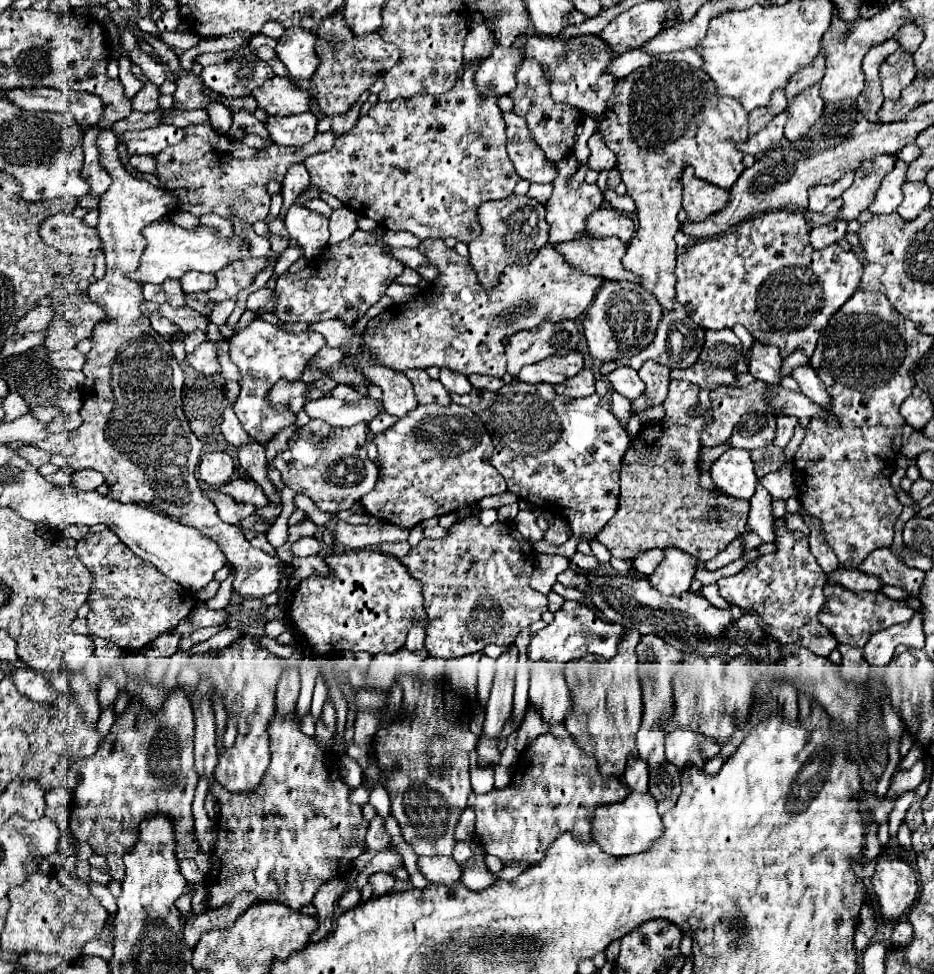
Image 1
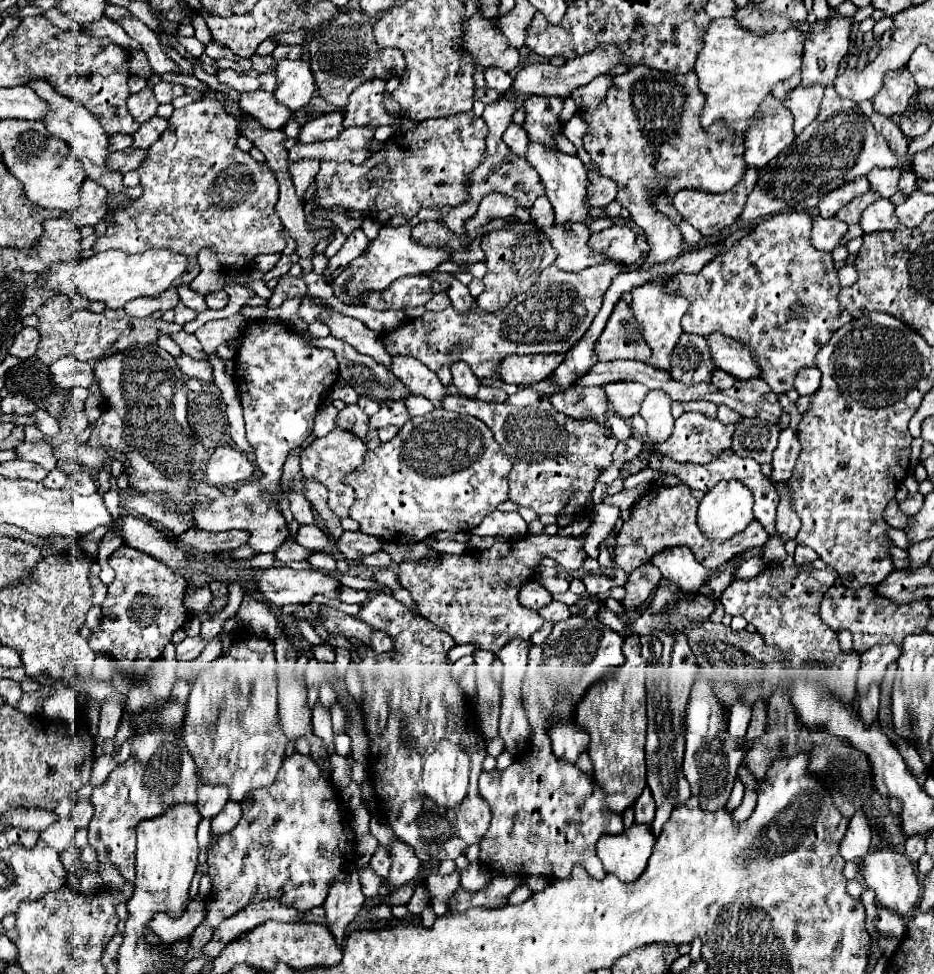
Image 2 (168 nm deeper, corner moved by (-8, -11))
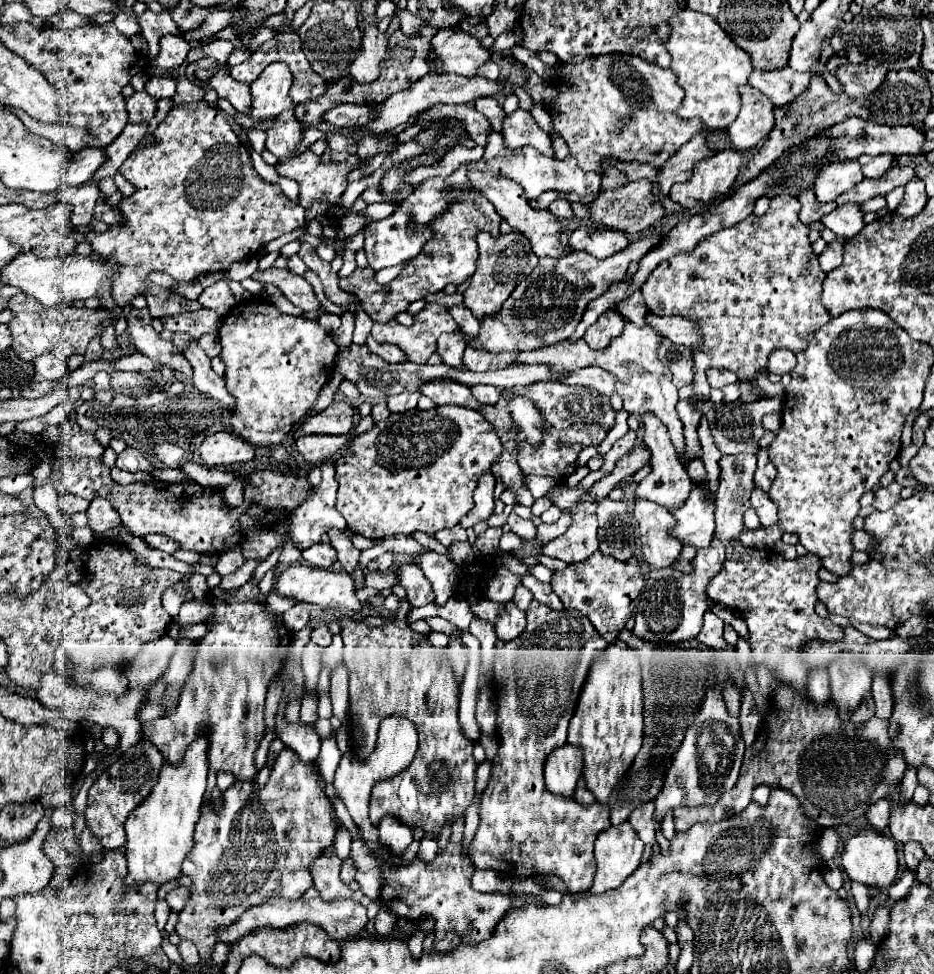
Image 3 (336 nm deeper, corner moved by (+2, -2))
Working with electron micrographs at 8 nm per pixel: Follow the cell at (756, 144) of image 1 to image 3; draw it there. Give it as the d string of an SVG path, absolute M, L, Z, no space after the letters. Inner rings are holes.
M739 86L741 112L727 128L731 142L737 150L749 150L761 146L775 126L773 104L765 94L751 86Z

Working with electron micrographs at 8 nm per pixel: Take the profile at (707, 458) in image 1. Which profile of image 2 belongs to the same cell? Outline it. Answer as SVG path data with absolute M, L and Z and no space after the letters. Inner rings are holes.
M723 451L723 455L715 457L711 463L697 465L697 463L675 463L673 459L663 459L659 455L651 455L649 457L649 467L659 467L665 473L683 479L691 489L701 489L701 491L709 491L713 485L717 485L723 479L725 481L735 479L735 481L743 483L751 491L751 495L753 495L753 501L755 501L755 505L753 505L755 519L765 527L765 531L769 535L775 533L775 509L777 509L777 503L779 503L779 495L777 495L775 485L761 473L761 465L755 459L743 459L743 457L737 457L731 451Z

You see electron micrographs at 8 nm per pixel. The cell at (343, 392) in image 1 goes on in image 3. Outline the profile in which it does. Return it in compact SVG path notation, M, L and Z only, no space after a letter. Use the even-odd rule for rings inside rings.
M333 402L323 412L309 416L297 430L295 438L305 434L347 434L353 426L355 408L347 402Z

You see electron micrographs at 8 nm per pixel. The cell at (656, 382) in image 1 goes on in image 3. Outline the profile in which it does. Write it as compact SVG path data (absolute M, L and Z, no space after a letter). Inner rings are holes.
M643 414L641 416L641 436L643 436L643 442L651 448L653 452L653 458L651 458L651 468L653 472L637 486L637 492L635 496L637 498L647 498L647 500L655 500L657 504L663 504L667 506L671 512L679 506L685 504L685 498L689 496L693 484L687 476L687 470L685 466L677 460L677 452L673 450L673 444L669 440L669 434L663 426L663 422L659 418L653 418L653 414Z

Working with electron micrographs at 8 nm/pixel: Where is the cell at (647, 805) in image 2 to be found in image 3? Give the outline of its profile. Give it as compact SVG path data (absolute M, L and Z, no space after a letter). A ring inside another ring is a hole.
M645 802L633 810L629 816L629 824L635 828L639 838L645 844L655 844L655 824L653 824L653 802Z

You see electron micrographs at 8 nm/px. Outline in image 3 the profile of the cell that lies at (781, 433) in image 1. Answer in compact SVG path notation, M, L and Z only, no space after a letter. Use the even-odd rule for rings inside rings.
M761 448L757 452L757 458L759 458L759 464L757 464L757 474L755 474L755 482L759 488L763 488L765 492L771 488L773 480L775 480L775 474L777 474L777 468L773 466L773 462L769 462L769 454L767 454L767 448Z

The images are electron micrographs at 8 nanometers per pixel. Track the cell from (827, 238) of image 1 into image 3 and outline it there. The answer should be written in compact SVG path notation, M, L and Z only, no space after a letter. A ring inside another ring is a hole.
M811 188L809 190L803 190L797 198L801 202L799 218L801 218L801 222L805 222L805 226L809 226L811 222L819 222L825 214L829 214L829 212L833 212L837 208L835 202L831 202L831 204L819 204L815 200L815 194L813 194Z

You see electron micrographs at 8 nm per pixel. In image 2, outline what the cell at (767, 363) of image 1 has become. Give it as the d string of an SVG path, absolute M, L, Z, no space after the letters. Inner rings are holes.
M711 333L705 339L717 369L735 375L741 381L759 375L759 367L755 367L755 359L741 343L735 343L735 339L729 339L721 333Z

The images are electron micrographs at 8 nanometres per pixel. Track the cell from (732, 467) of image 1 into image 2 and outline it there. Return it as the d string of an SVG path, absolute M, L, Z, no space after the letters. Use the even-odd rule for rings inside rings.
M721 481L699 501L697 523L713 541L727 541L753 521L751 491L735 481Z

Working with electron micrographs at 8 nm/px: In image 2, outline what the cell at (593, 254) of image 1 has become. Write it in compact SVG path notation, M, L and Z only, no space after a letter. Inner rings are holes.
M567 223L567 225L553 225L543 229L545 235L551 239L551 245L557 251L555 265L561 271L583 271L585 267L591 267L595 263L603 263L603 255L597 251L591 251L587 247L589 241L589 229L585 223Z

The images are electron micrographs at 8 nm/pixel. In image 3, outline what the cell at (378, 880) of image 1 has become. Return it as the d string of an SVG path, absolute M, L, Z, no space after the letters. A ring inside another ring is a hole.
M385 816L377 826L377 830L379 842L385 844L387 848L407 848L413 842L413 830L391 816Z

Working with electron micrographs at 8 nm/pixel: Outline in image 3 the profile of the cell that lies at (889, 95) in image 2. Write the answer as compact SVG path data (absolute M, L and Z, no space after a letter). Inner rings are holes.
M847 64L837 68L837 78L845 94L849 94L851 98L869 96L873 90L877 90L877 86L881 86L881 82L885 82L885 74L885 66L871 68L865 64Z

